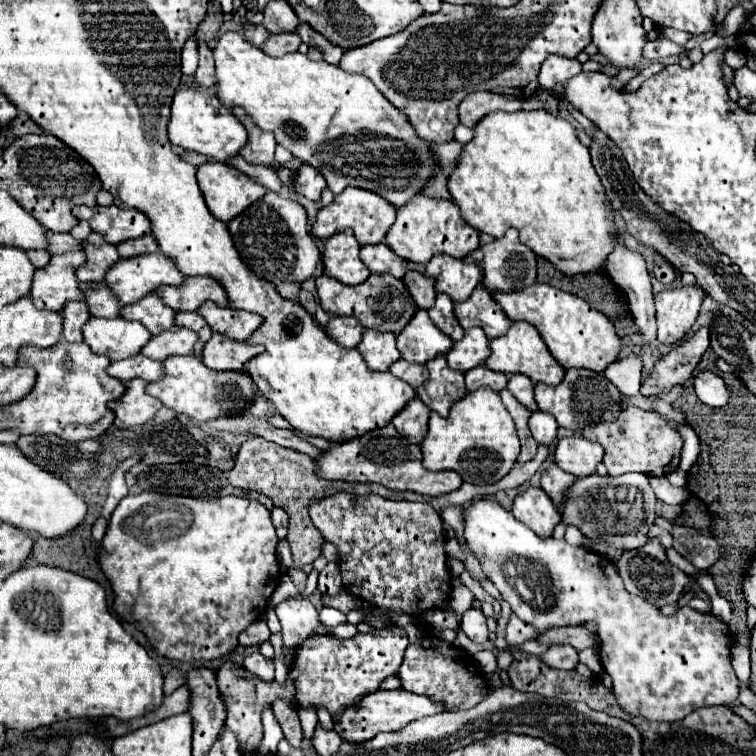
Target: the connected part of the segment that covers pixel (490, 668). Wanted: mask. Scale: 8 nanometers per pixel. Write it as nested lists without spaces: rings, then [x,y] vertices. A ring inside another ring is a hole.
[[[489,650],[479,651],[473,655],[473,658],[485,674],[495,672],[498,667],[496,657]]]

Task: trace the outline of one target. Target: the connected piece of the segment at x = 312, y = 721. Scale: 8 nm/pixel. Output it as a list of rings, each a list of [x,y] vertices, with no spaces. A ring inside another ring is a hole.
[[[303,709],[303,711],[299,711],[299,719],[301,719],[301,727],[303,727],[303,739],[307,743],[313,743],[313,731],[317,727],[317,711]]]

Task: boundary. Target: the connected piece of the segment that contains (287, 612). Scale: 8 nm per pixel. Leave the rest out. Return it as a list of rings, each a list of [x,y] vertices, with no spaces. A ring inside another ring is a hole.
[[[293,597],[275,607],[277,617],[281,621],[281,637],[283,649],[281,655],[273,657],[275,663],[275,681],[285,683],[287,665],[285,659],[291,655],[295,647],[299,647],[307,637],[317,635],[317,629],[323,625],[319,621],[319,613],[307,597]]]

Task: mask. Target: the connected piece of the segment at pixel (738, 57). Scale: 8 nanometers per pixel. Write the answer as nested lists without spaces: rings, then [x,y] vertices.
[[[727,49],[725,53],[725,63],[731,67],[731,69],[739,69],[745,65],[745,55],[739,53],[737,49]]]

